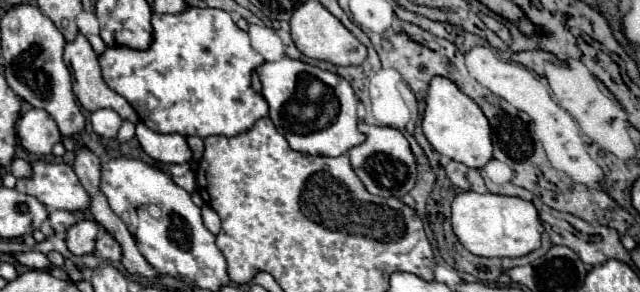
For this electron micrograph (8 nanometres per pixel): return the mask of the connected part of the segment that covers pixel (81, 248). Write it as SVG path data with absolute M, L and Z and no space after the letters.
M79 220L67 230L67 248L73 254L91 254L95 250L95 240L99 234L99 224L93 220Z

